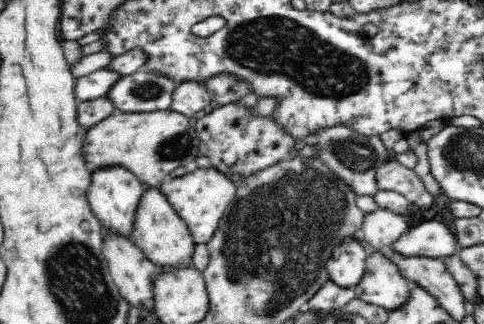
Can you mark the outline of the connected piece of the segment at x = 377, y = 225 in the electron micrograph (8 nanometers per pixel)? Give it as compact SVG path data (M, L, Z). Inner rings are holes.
M377 209L371 214L365 213L362 223L363 242L372 252L389 250L391 244L407 232L408 221L408 216L397 215L382 209Z

